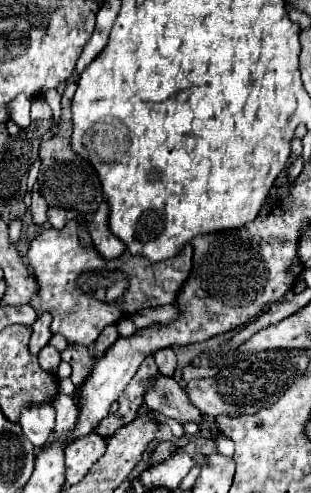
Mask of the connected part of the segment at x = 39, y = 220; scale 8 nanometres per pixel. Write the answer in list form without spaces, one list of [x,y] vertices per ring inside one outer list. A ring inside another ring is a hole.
[[[32,193],[30,213],[32,213],[32,219],[34,219],[36,225],[44,225],[46,223],[46,211],[48,211],[48,205],[46,205],[44,197],[40,193]]]

